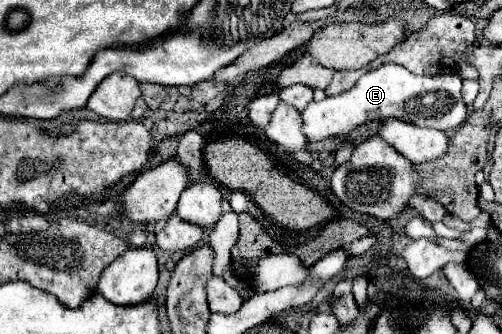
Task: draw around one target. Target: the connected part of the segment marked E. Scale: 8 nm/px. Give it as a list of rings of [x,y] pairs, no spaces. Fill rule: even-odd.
[[[386,63],[362,75],[352,89],[334,97],[326,97],[324,101],[318,103],[312,101],[308,109],[302,111],[304,135],[310,141],[322,141],[338,137],[342,133],[350,133],[352,129],[368,121],[388,119],[388,117],[398,117],[414,125],[436,127],[440,131],[452,133],[468,117],[468,109],[462,101],[460,91],[462,91],[462,79],[456,73],[414,75],[400,65]]]

